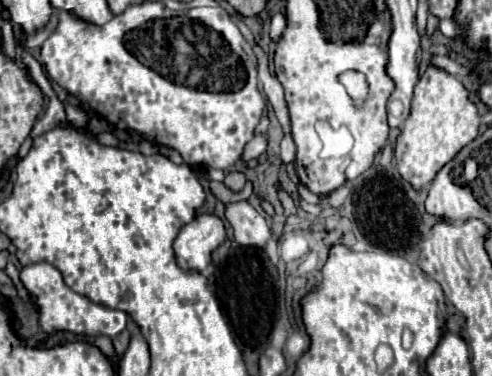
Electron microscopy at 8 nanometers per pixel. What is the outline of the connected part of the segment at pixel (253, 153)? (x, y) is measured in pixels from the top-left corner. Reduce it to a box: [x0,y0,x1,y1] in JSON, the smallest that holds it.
[242,134,268,160]

